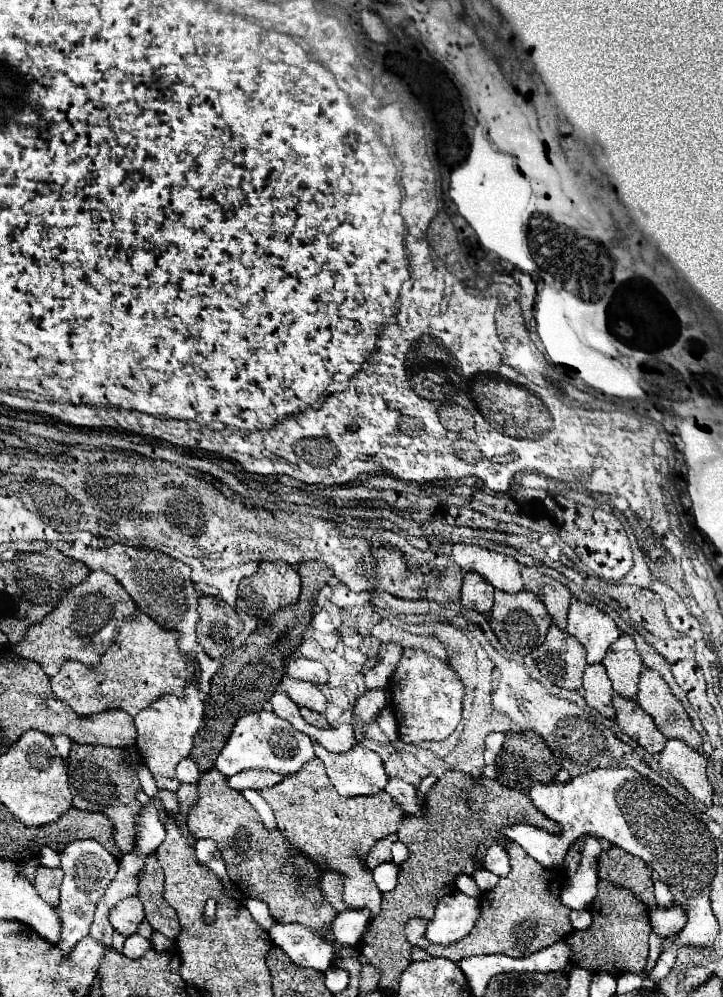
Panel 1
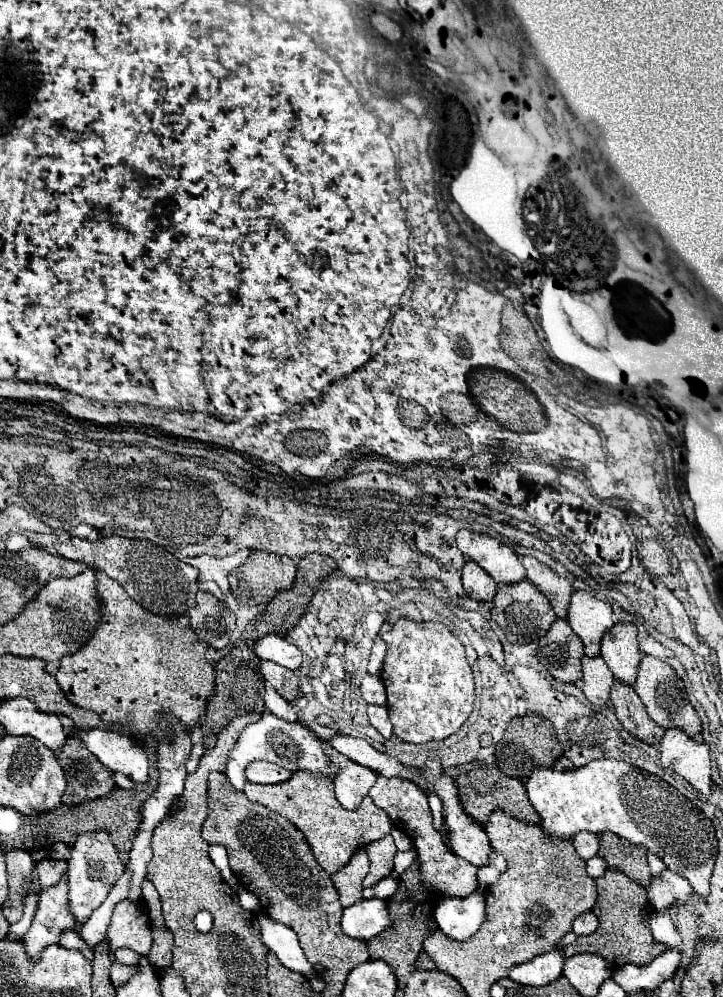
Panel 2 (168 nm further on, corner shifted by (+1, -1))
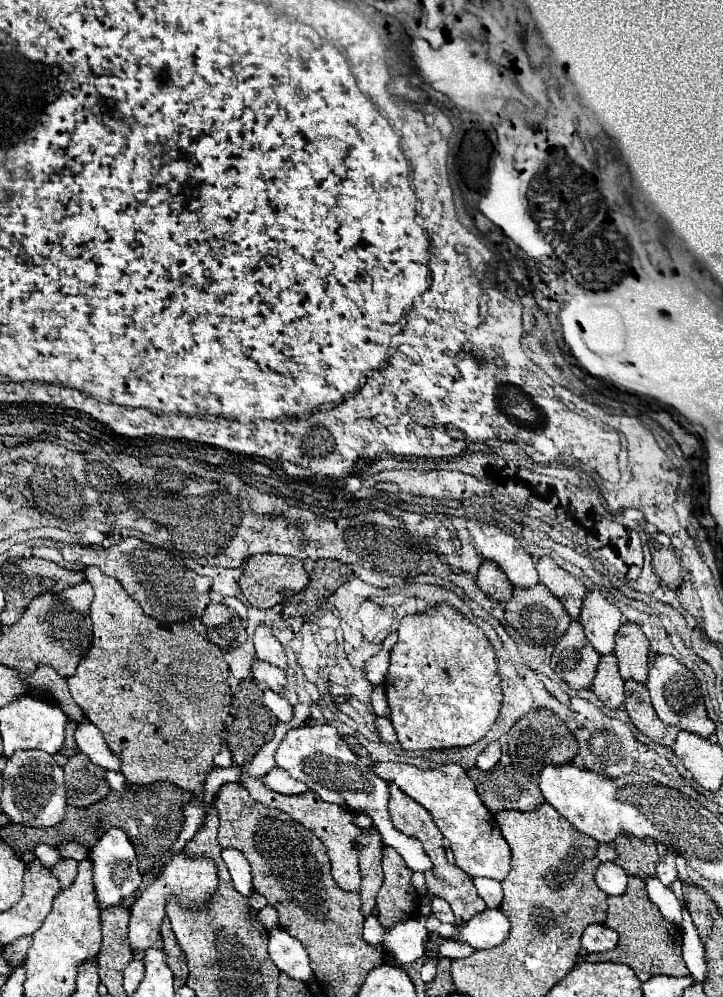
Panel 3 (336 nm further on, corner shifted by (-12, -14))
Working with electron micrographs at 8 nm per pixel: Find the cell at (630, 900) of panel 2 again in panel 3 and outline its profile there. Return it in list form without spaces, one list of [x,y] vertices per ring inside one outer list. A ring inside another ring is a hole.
[[[628,877],[628,889],[624,895],[608,897],[606,925],[618,931],[620,935],[618,945],[604,953],[588,953],[584,961],[624,963],[634,969],[640,981],[646,981],[652,975],[672,975],[672,977],[688,975],[688,969],[682,963],[682,929],[668,923],[662,917],[660,909],[650,901],[646,893],[646,885],[640,877]]]

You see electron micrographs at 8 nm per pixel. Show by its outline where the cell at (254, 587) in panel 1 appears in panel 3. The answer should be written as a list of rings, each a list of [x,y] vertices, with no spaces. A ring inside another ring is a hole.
[[[254,555],[246,561],[244,575],[240,579],[240,591],[248,599],[248,603],[256,609],[268,609],[278,603],[282,603],[286,597],[302,591],[308,585],[308,575],[304,571],[304,565],[296,557],[284,557],[284,555]]]

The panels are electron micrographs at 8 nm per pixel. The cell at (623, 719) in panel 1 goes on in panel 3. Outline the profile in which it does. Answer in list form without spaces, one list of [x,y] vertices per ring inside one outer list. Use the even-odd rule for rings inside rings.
[[[626,681],[626,701],[624,707],[632,719],[632,723],[636,725],[636,729],[640,733],[644,733],[648,739],[652,739],[654,743],[662,745],[662,747],[672,747],[674,739],[678,735],[678,727],[674,725],[664,725],[656,711],[652,709],[650,703],[650,695],[648,689],[642,683],[634,683],[634,681]]]

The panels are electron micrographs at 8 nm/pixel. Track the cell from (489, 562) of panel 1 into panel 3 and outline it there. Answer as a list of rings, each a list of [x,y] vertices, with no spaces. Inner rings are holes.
[[[470,523],[468,529],[478,555],[498,563],[514,587],[534,587],[538,583],[534,559],[512,535],[482,523]]]

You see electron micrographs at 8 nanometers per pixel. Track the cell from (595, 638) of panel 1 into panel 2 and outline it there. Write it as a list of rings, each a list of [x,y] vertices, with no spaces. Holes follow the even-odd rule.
[[[583,590],[573,592],[567,622],[571,624],[573,632],[583,640],[587,656],[599,656],[601,638],[615,624],[611,604],[597,600],[591,592]]]

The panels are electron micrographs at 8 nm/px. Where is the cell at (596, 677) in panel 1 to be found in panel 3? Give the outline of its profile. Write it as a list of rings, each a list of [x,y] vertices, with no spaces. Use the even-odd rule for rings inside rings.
[[[616,655],[600,657],[600,665],[596,669],[592,681],[594,693],[608,709],[620,709],[624,703],[624,679],[616,667]]]

